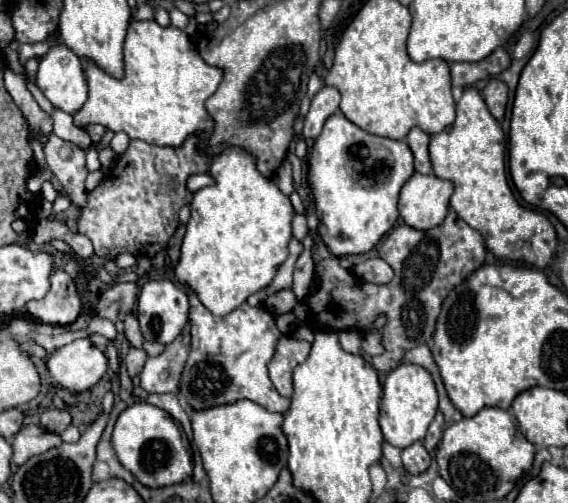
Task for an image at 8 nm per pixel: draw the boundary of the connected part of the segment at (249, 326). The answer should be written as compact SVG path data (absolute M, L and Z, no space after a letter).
M191 288L185 290L191 306L191 352L181 376L179 392L187 398L189 406L211 408L249 398L269 412L285 414L291 400L277 392L267 372L267 364L275 354L279 338L283 336L275 324L275 316L265 306L249 306L247 302L227 316L213 316Z

